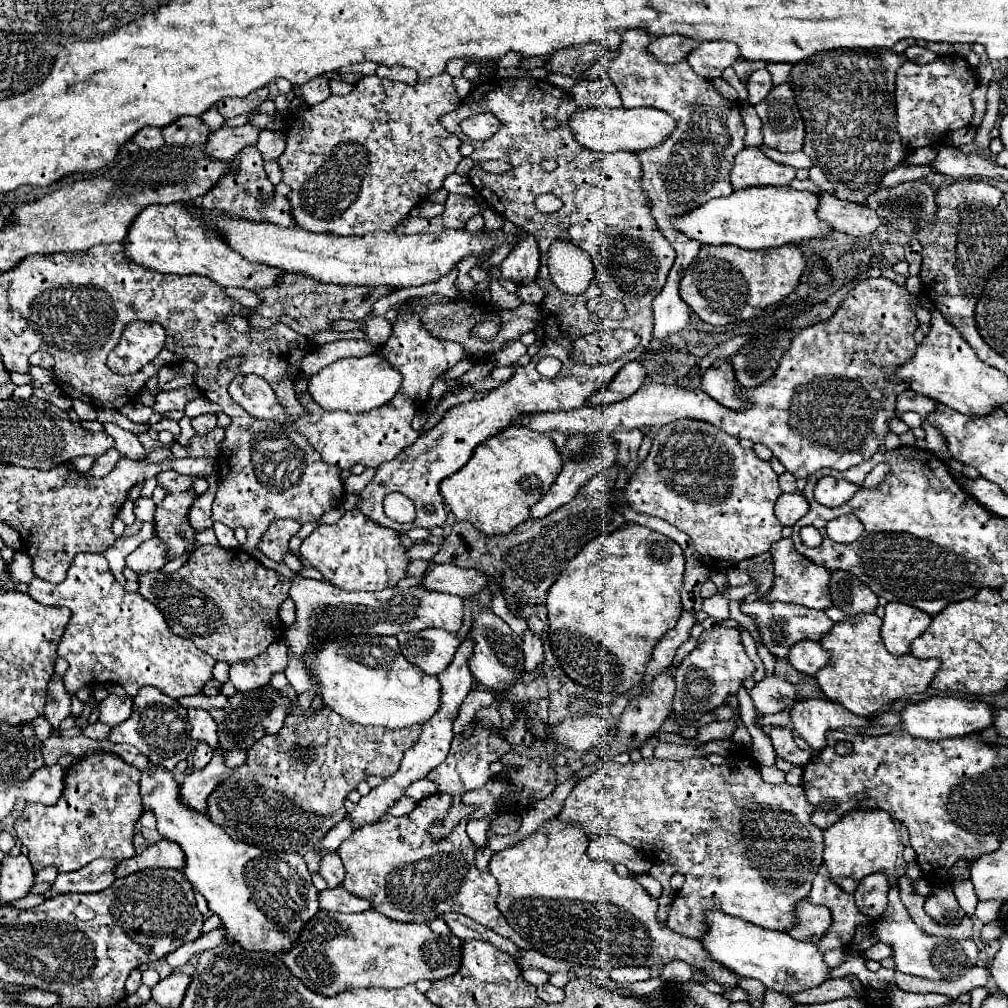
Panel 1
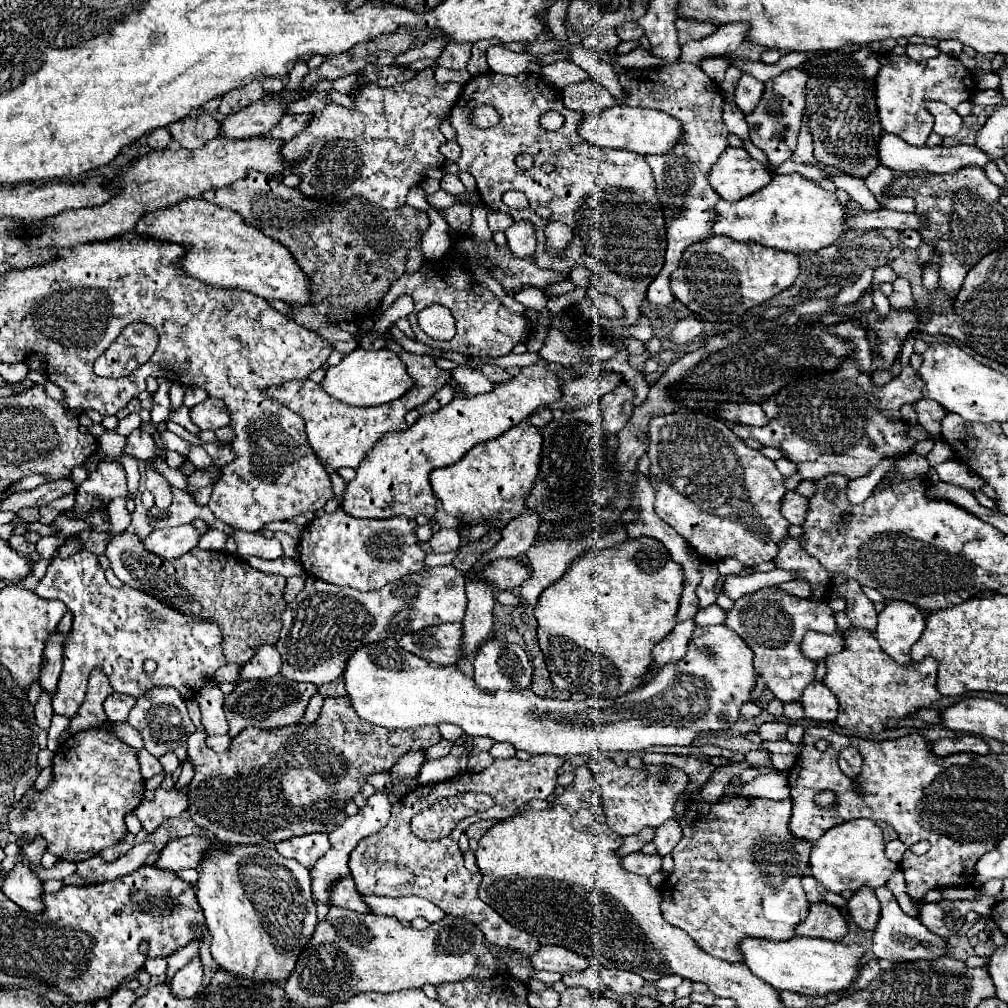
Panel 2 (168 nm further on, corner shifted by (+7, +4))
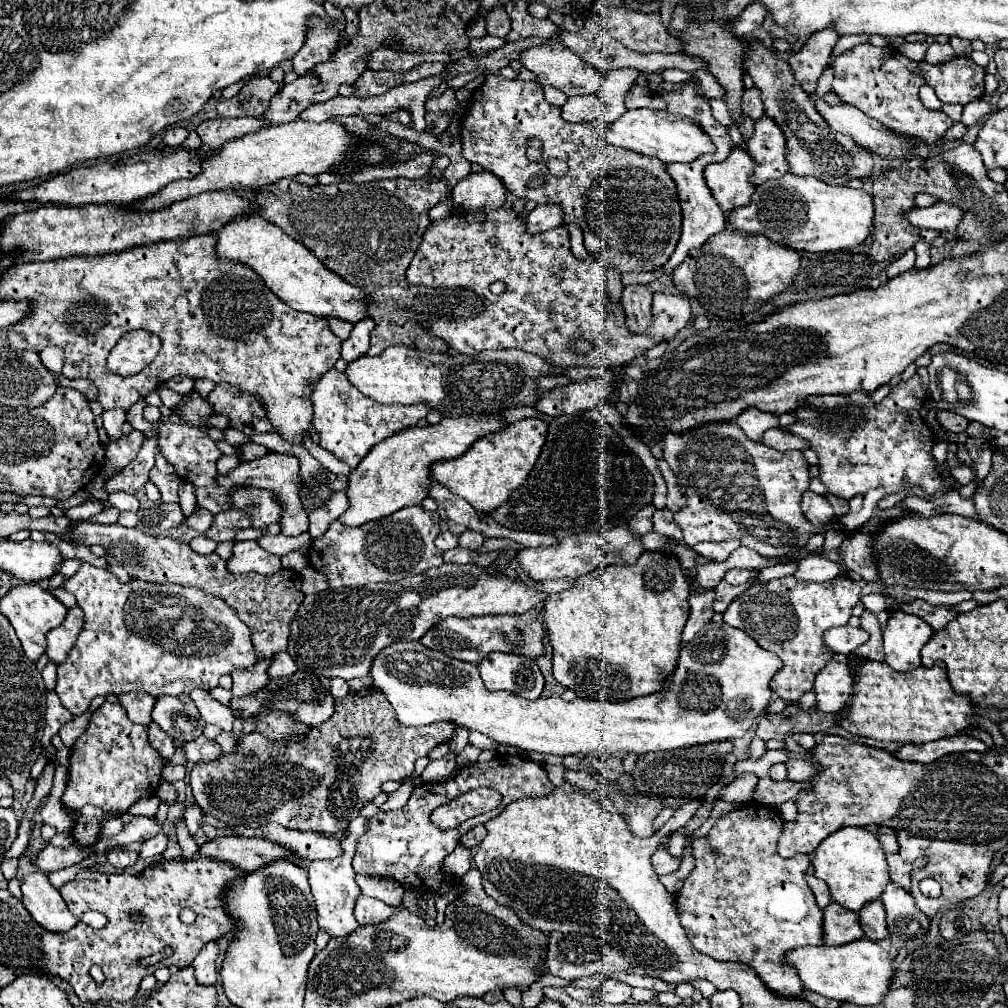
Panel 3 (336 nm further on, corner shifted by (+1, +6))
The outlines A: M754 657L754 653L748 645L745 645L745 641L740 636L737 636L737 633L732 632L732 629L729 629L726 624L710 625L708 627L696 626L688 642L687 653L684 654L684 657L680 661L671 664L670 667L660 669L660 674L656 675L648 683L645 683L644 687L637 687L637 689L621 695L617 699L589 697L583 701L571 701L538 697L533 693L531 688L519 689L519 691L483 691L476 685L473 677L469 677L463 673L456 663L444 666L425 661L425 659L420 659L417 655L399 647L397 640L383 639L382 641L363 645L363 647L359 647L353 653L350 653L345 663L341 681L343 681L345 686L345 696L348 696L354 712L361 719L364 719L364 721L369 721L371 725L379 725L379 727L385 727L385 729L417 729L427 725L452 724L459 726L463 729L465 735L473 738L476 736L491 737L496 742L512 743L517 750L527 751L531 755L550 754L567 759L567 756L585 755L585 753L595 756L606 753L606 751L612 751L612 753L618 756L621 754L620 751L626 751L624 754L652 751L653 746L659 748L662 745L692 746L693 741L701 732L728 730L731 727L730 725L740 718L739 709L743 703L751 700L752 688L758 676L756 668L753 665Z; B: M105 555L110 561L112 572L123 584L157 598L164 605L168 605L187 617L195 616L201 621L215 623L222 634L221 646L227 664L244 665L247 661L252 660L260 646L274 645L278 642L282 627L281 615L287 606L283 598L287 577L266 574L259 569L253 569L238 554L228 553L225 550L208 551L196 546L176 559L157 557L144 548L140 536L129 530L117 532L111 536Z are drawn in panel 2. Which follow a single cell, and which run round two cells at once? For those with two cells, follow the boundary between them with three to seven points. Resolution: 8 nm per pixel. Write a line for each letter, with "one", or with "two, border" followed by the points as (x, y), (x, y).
A: one
B: one

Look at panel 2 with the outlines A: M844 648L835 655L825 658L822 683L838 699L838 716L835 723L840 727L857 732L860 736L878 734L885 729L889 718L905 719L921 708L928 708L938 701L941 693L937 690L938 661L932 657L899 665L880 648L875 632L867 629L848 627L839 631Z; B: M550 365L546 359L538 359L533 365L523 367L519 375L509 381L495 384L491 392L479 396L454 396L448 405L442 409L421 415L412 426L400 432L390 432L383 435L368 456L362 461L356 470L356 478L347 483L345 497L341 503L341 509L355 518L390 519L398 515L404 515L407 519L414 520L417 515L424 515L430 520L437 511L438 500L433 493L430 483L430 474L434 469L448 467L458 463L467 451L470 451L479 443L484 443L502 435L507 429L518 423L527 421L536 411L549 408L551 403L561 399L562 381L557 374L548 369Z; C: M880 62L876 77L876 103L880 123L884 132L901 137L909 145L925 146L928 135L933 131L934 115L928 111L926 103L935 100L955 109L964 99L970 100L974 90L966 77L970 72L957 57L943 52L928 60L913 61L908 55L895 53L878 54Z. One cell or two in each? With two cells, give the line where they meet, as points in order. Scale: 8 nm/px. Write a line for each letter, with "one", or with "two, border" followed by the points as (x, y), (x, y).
A: one
B: one
C: one

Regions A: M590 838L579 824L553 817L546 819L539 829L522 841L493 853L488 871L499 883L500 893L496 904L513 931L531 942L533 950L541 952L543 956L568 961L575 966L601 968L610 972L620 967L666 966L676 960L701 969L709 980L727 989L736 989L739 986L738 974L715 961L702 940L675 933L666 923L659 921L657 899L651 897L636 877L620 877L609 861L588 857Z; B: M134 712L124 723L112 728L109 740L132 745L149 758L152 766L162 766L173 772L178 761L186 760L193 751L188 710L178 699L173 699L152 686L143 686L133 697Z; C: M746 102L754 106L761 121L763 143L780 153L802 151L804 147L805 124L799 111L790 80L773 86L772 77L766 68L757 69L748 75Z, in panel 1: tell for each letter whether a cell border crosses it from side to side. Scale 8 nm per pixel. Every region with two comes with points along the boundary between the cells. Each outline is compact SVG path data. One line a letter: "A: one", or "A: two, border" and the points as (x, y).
A: one
B: one
C: two, border (773, 86), (765, 98), (753, 105)

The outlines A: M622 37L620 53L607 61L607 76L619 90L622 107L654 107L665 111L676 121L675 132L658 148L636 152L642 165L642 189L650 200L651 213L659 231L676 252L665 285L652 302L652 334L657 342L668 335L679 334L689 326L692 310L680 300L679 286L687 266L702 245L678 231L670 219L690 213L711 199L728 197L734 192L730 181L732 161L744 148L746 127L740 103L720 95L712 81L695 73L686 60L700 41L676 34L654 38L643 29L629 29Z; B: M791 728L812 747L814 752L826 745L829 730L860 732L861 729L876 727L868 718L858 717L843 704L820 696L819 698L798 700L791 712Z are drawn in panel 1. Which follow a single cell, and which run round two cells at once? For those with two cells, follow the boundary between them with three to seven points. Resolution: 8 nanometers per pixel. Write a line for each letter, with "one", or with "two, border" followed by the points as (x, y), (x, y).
A: two, border (654, 38), (647, 50), (660, 62), (672, 63), (685, 60)
B: one

